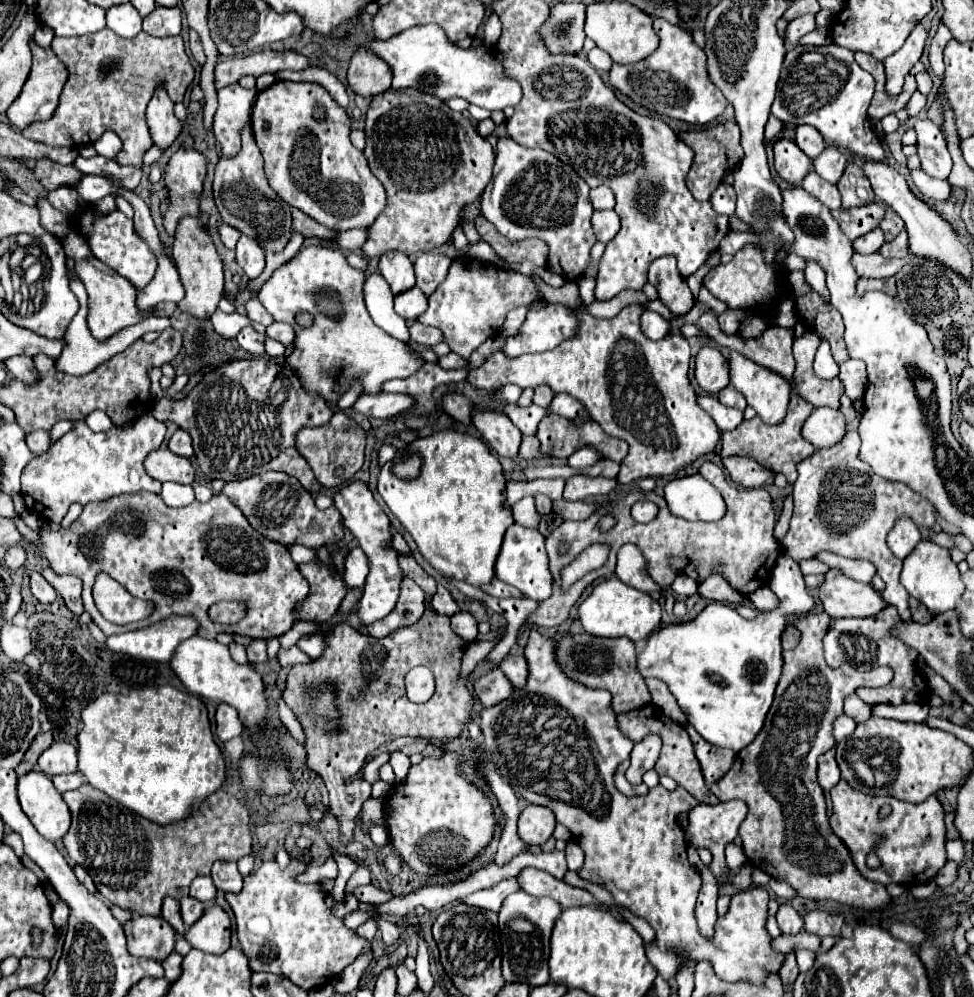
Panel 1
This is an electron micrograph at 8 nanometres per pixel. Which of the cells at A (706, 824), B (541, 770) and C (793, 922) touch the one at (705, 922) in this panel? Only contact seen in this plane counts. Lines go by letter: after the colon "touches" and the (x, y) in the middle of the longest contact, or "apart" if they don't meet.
A: touches (713, 874)
B: touches (697, 898)
C: apart

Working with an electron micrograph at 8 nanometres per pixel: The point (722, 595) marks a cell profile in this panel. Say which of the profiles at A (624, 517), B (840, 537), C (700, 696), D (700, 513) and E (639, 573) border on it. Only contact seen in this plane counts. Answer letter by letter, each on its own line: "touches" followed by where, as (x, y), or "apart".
A: touches (726, 580)
B: apart
C: touches (719, 601)
D: apart
E: apart

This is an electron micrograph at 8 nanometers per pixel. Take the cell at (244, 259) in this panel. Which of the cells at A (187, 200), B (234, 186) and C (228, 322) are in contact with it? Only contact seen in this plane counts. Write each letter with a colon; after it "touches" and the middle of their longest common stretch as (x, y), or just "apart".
A: apart
B: touches (254, 240)
C: apart

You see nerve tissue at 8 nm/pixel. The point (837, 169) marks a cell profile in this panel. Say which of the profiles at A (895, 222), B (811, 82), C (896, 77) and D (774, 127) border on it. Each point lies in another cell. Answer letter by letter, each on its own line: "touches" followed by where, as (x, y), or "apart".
A: apart
B: touches (839, 150)
C: apart
D: apart

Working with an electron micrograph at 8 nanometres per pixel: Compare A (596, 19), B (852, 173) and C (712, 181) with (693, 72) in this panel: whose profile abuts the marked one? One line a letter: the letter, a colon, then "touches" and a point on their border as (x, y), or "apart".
A: touches (649, 54)
B: apart
C: touches (703, 126)

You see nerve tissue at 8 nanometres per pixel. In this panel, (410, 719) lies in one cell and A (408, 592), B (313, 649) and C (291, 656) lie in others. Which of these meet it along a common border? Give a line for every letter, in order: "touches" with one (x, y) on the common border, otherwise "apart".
A: touches (396, 629)
B: touches (323, 650)
C: touches (301, 663)

